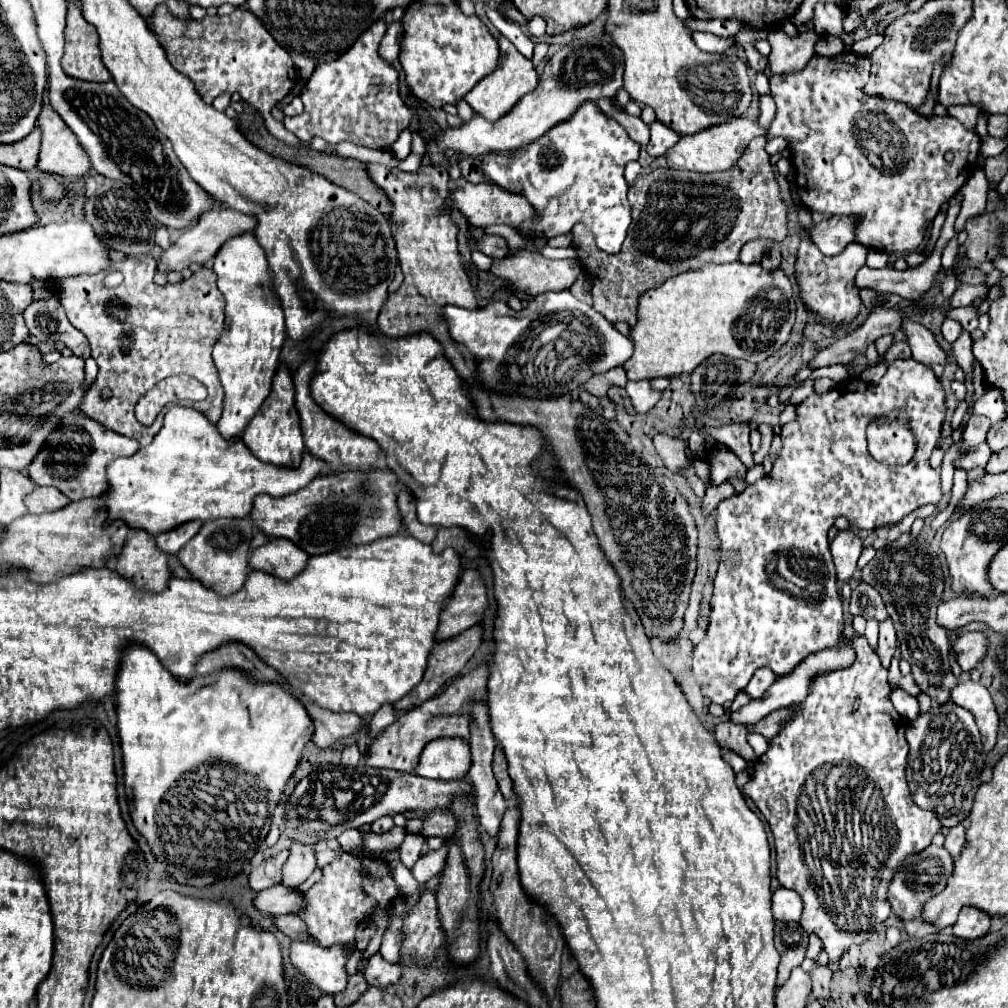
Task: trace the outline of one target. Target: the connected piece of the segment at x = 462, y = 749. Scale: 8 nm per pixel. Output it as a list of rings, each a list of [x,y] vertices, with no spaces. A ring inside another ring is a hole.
[[[438,738],[424,748],[416,774],[432,780],[456,780],[464,778],[470,766],[472,758],[466,740]]]

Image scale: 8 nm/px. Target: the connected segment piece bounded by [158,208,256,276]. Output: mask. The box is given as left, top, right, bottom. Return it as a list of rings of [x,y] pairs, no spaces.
[[[216,208],[210,210],[208,214],[202,214],[202,218],[198,220],[198,224],[190,226],[160,258],[158,262],[158,272],[162,276],[168,276],[170,272],[182,272],[184,268],[190,268],[190,264],[208,264],[212,260],[212,256],[216,254],[216,250],[234,234],[242,234],[242,232],[252,232],[256,226],[256,220],[252,216],[240,214],[236,210],[226,210],[226,208]]]

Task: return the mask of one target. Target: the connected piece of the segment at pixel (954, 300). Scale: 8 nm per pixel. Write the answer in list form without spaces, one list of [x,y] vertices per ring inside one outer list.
[[[958,284],[954,296],[950,298],[950,308],[958,308],[958,306],[968,306],[974,304],[976,300],[984,300],[984,296],[988,296],[990,288],[986,284]]]

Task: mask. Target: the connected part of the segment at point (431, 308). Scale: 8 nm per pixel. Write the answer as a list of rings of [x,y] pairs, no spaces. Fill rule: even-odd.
[[[366,164],[366,170],[368,170],[368,176],[372,178],[372,182],[376,182],[376,186],[380,190],[384,190],[384,194],[388,196],[388,202],[392,202],[392,212],[388,214],[388,220],[392,224],[392,232],[394,232],[394,240],[396,240],[396,248],[398,248],[398,258],[400,258],[400,268],[404,272],[404,284],[400,286],[398,292],[388,296],[386,304],[380,310],[378,330],[384,336],[390,336],[390,338],[404,338],[404,336],[414,336],[414,334],[426,332],[426,334],[432,334],[442,346],[452,344],[450,350],[446,350],[446,352],[452,352],[452,358],[448,358],[450,364],[456,368],[456,372],[462,378],[470,376],[474,372],[472,354],[464,346],[450,340],[446,322],[440,320],[442,316],[438,314],[438,310],[444,304],[456,304],[456,306],[464,306],[464,308],[476,308],[478,306],[478,302],[474,298],[474,292],[472,292],[472,286],[470,286],[470,278],[464,272],[462,256],[460,256],[460,250],[458,250],[458,224],[454,222],[450,206],[448,206],[448,194],[450,194],[448,170],[434,168],[434,166],[422,166],[418,172],[410,174],[410,172],[402,172],[398,168],[394,168],[394,172],[392,172],[390,168],[386,168],[382,164]],[[426,184],[430,184],[432,188],[438,190],[438,194],[440,194],[438,200],[434,200],[434,202],[424,202],[422,200],[420,190]]]

